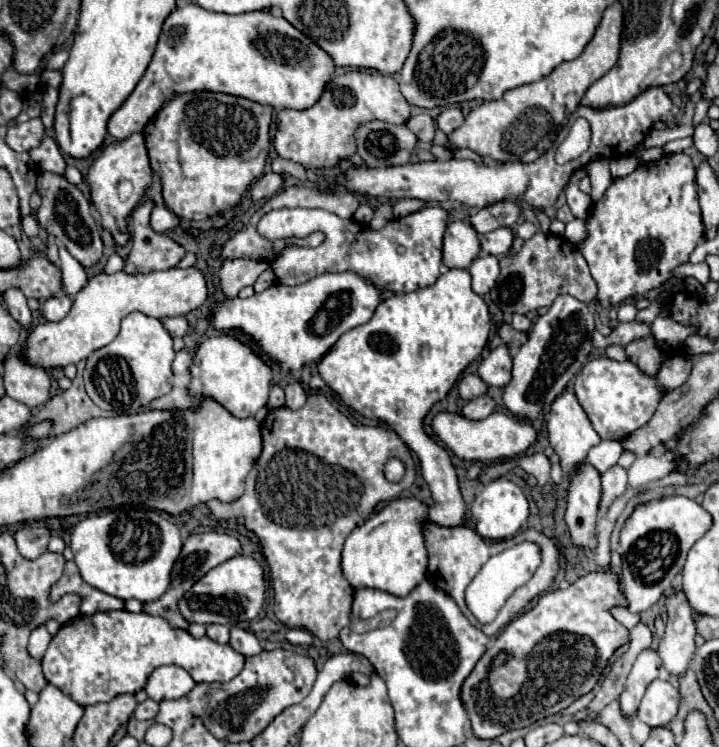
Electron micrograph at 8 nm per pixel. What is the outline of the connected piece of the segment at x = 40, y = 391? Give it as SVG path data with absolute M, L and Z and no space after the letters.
M17 354L7 356L3 380L5 392L29 408L37 408L49 400L49 372L25 364Z

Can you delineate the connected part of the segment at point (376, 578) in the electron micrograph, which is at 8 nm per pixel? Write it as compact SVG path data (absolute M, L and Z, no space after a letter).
M417 498L391 500L383 510L357 526L345 540L341 568L353 588L377 588L395 596L407 596L427 572L423 526L429 506Z

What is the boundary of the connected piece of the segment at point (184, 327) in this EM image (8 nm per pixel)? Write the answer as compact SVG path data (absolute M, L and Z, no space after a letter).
M183 316L165 318L163 320L163 326L171 332L171 336L179 336L179 338L183 338L187 334L187 330L189 330L189 324L187 324L187 320Z

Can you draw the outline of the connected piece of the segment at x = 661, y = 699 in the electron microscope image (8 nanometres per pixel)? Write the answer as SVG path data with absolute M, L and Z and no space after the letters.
M653 680L637 710L637 718L647 726L667 726L679 712L681 694L669 680Z

